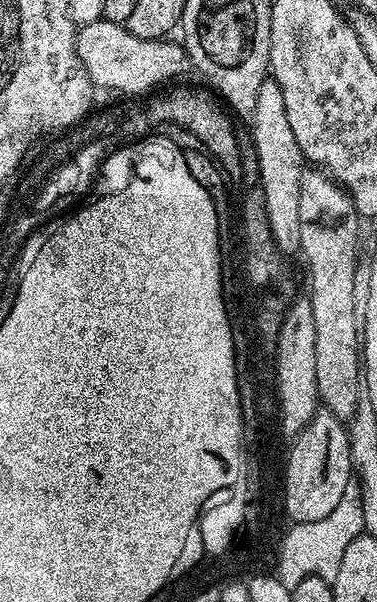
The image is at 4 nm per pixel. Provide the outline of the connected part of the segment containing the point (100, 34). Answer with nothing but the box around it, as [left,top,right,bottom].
[76,18,192,97]

